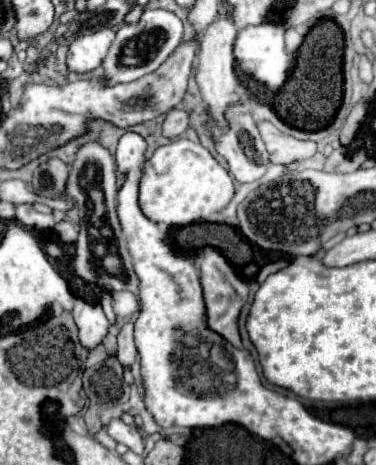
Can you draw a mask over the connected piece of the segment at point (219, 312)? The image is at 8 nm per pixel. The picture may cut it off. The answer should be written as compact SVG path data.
M206 248L204 254L200 256L200 284L202 284L202 296L204 296L204 312L206 312L206 324L212 328L212 332L224 336L232 346L242 348L236 318L238 312L242 310L246 296L248 296L248 286L242 282L232 266L226 262L226 258L216 250L216 248Z

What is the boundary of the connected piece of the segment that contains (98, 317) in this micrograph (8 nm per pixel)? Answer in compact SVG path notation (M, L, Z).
M76 300L72 316L78 326L80 344L84 344L88 352L96 350L104 342L104 336L108 334L108 320L100 304L88 304L84 300Z

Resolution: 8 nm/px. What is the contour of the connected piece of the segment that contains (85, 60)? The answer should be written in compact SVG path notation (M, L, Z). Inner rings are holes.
M104 28L100 32L94 32L90 36L76 38L68 48L66 66L68 70L76 74L88 74L94 68L98 68L114 40L114 30Z

